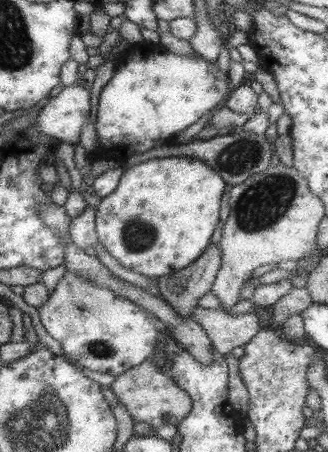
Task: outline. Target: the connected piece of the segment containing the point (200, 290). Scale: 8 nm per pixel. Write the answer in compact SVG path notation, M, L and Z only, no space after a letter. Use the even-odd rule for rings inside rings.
M211 244L194 263L188 264L181 271L160 276L154 282L161 298L176 311L176 315L191 318L192 309L209 292L220 266L219 245Z

